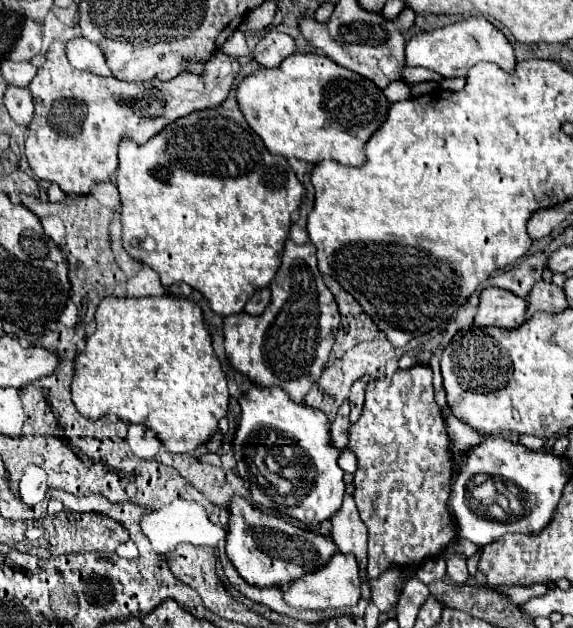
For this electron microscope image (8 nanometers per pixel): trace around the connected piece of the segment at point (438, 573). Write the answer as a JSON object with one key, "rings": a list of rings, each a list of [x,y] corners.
{"rings":[[[443,557],[427,558],[416,571],[416,576],[424,584],[428,585],[442,579],[446,574],[446,562]]]}

